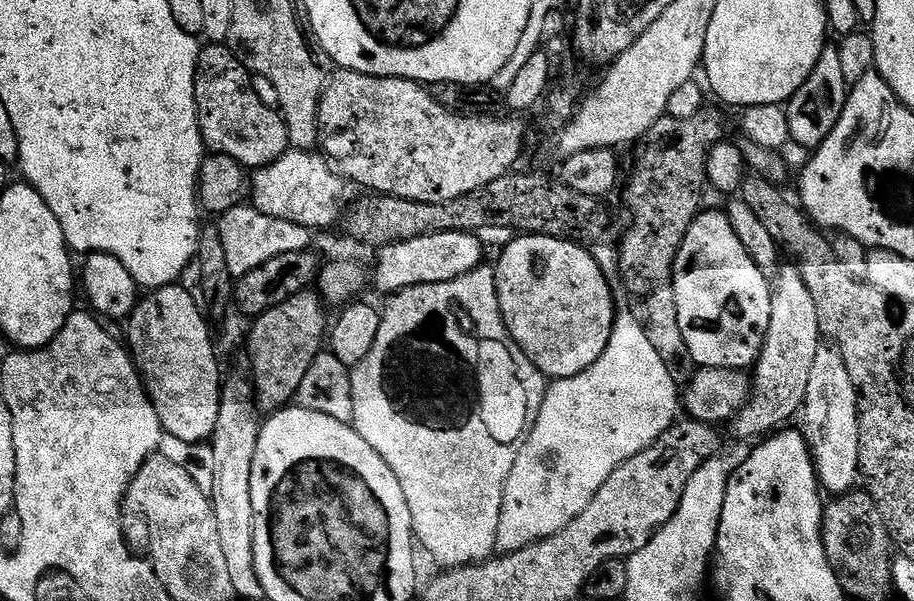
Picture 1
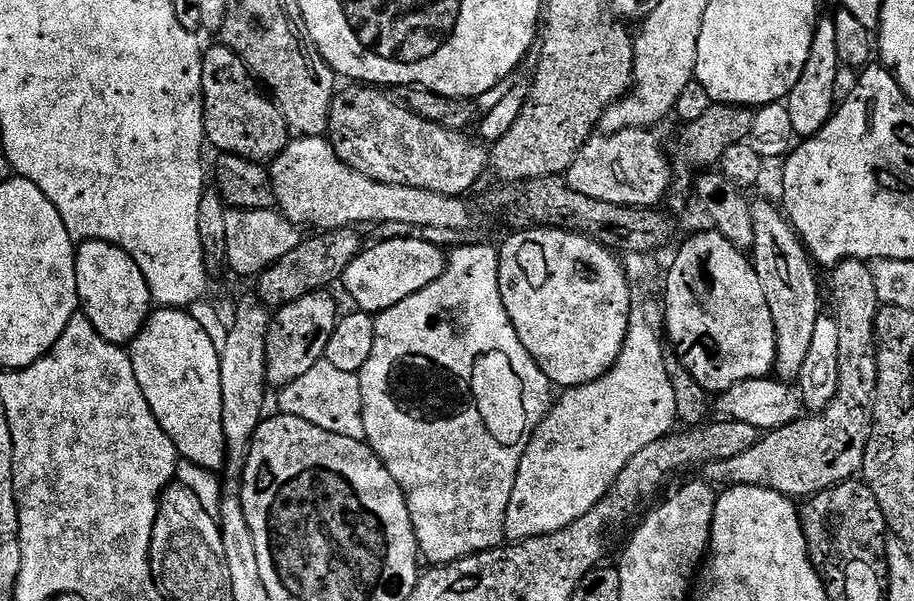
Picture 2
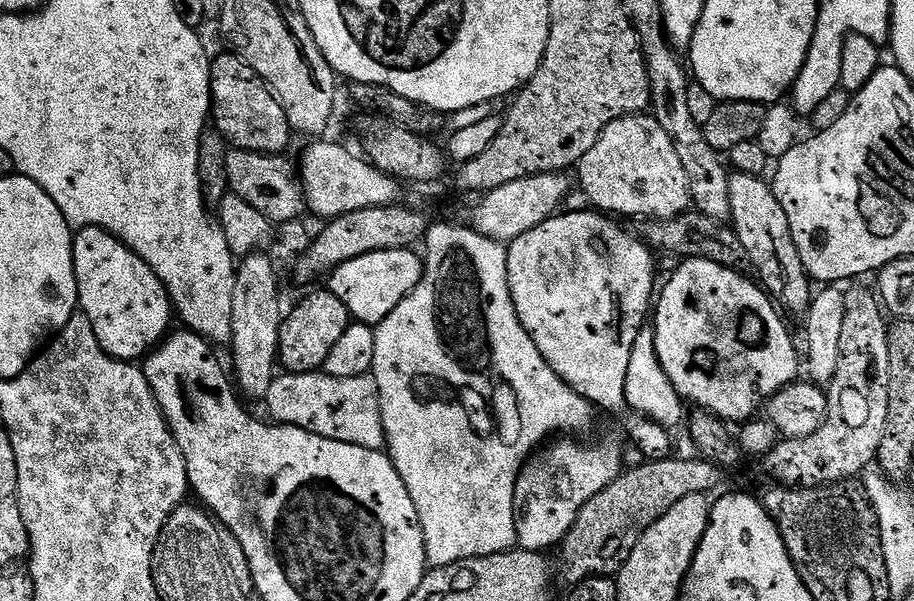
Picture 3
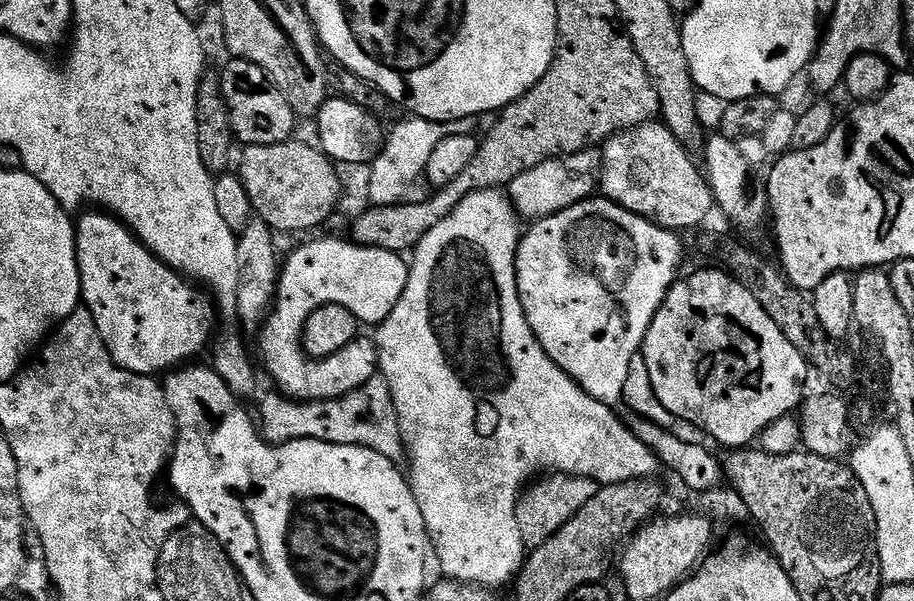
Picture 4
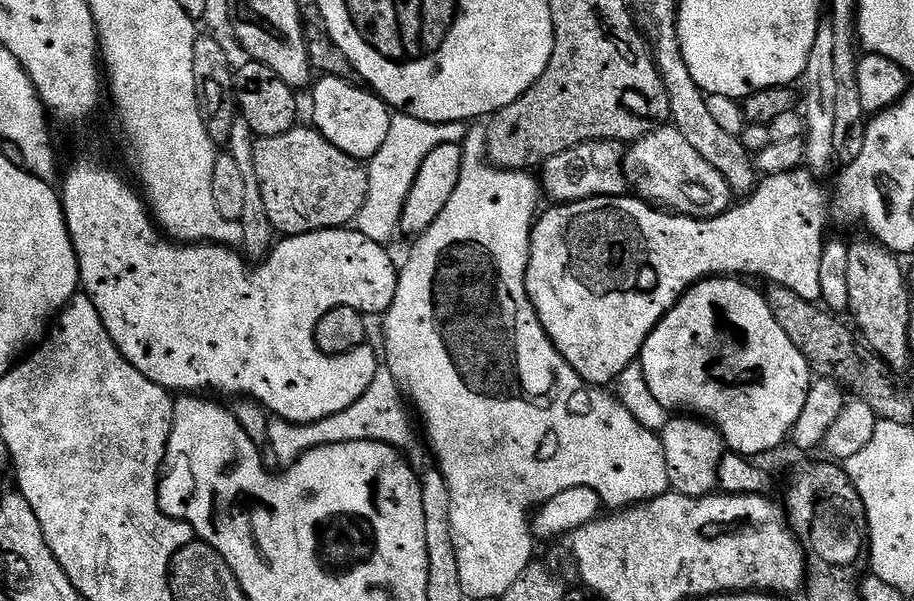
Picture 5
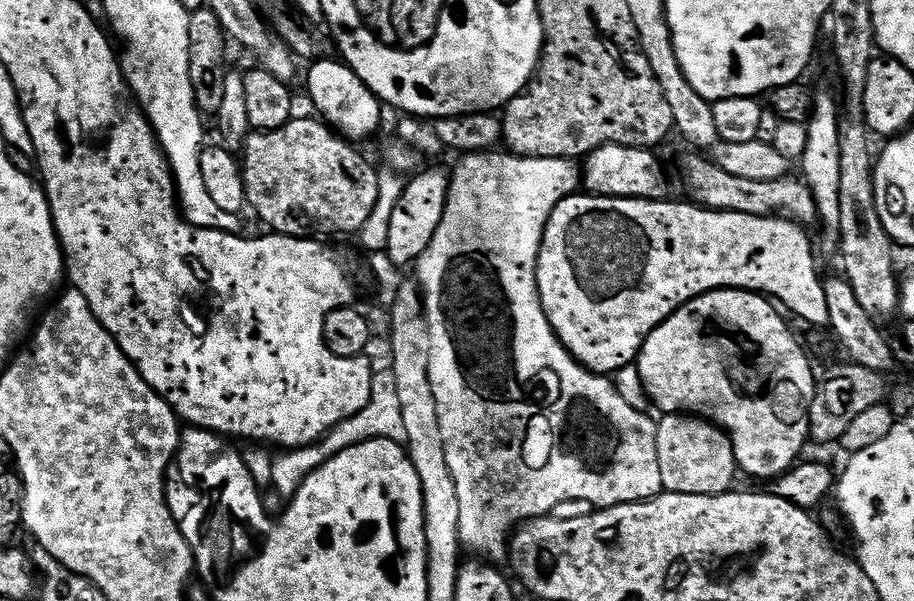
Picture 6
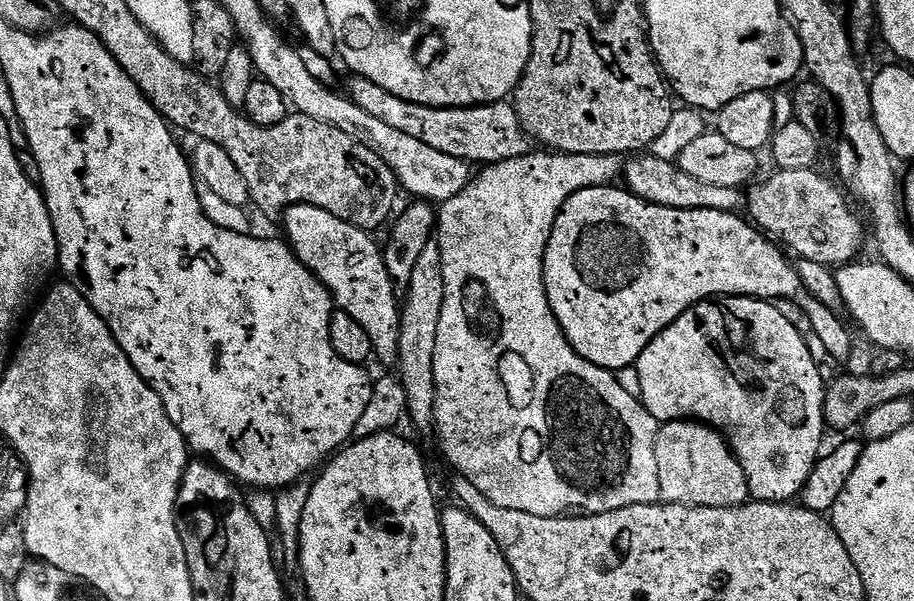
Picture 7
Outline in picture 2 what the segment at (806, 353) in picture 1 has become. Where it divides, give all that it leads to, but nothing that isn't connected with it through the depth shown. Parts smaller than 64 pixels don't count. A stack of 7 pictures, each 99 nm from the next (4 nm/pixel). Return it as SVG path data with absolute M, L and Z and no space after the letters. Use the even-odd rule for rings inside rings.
M760 200L751 205L752 207L752 222L754 224L754 230L752 231L752 246L750 249L750 259L752 261L752 267L755 268L758 274L758 282L762 282L762 294L766 294L766 302L770 306L770 314L774 318L774 330L776 331L776 366L774 369L775 375L784 382L796 382L799 381L800 371L802 370L802 362L806 362L806 353L810 348L810 341L814 336L814 322L822 314L822 308L820 308L820 288L822 292L822 284L816 281L817 269L814 267L813 261L808 255L807 248L804 247L799 236L796 235L796 229L792 227L788 222L787 215L779 207L776 208L768 200Z

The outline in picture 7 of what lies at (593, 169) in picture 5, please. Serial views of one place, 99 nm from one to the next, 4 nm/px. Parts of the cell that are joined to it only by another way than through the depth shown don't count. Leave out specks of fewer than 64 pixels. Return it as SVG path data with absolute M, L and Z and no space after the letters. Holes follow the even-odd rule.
M636 154L632 160L623 165L622 180L624 178L627 191L635 196L642 197L646 202L677 208L678 210L722 210L723 212L736 212L739 204L742 204L742 192L738 188L727 188L726 186L710 186L710 182L698 182L686 174L686 170L680 168L679 163L671 160L663 160L651 154Z

